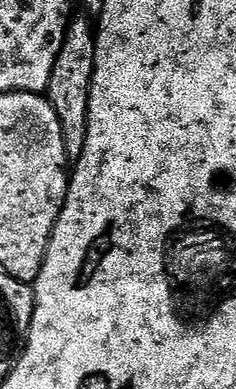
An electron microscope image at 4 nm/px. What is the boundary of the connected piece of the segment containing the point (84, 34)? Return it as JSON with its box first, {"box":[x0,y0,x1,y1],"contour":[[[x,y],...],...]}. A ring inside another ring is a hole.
{"box":[48,17,95,162],"contour":[[[75,17],[64,36],[64,44],[51,72],[48,100],[59,116],[63,128],[63,140],[69,161],[75,162],[85,148],[86,130],[88,129],[89,88],[93,78],[93,58],[95,54],[95,35],[93,25],[87,17]],[[85,18],[85,19],[84,19]],[[88,20],[88,21],[87,21]]]}

